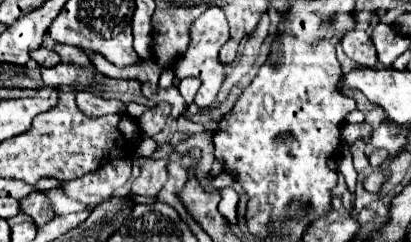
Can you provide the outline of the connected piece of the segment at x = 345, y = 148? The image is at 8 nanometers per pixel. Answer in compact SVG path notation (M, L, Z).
M344 144L340 150L340 157L338 161L339 170L342 171L342 174L345 177L345 182L347 184L348 190L352 193L352 210L350 215L353 214L353 209L355 207L355 187L357 183L358 174L353 166L353 158L350 152L350 146Z

